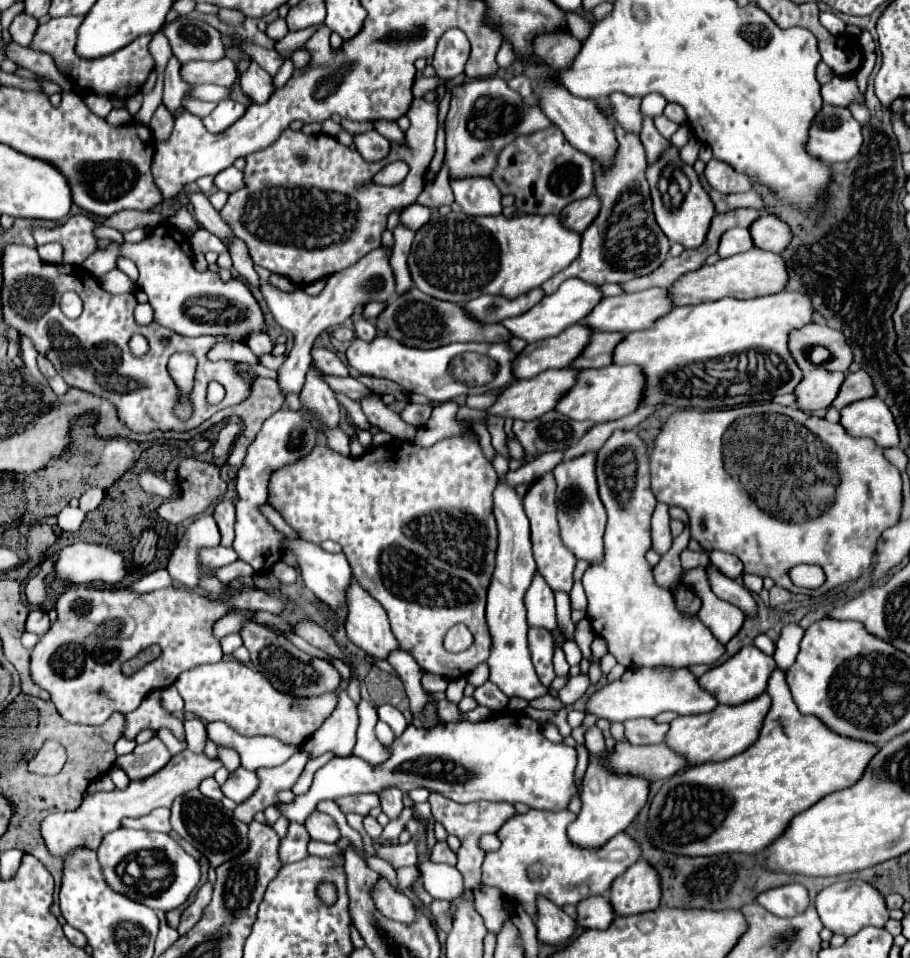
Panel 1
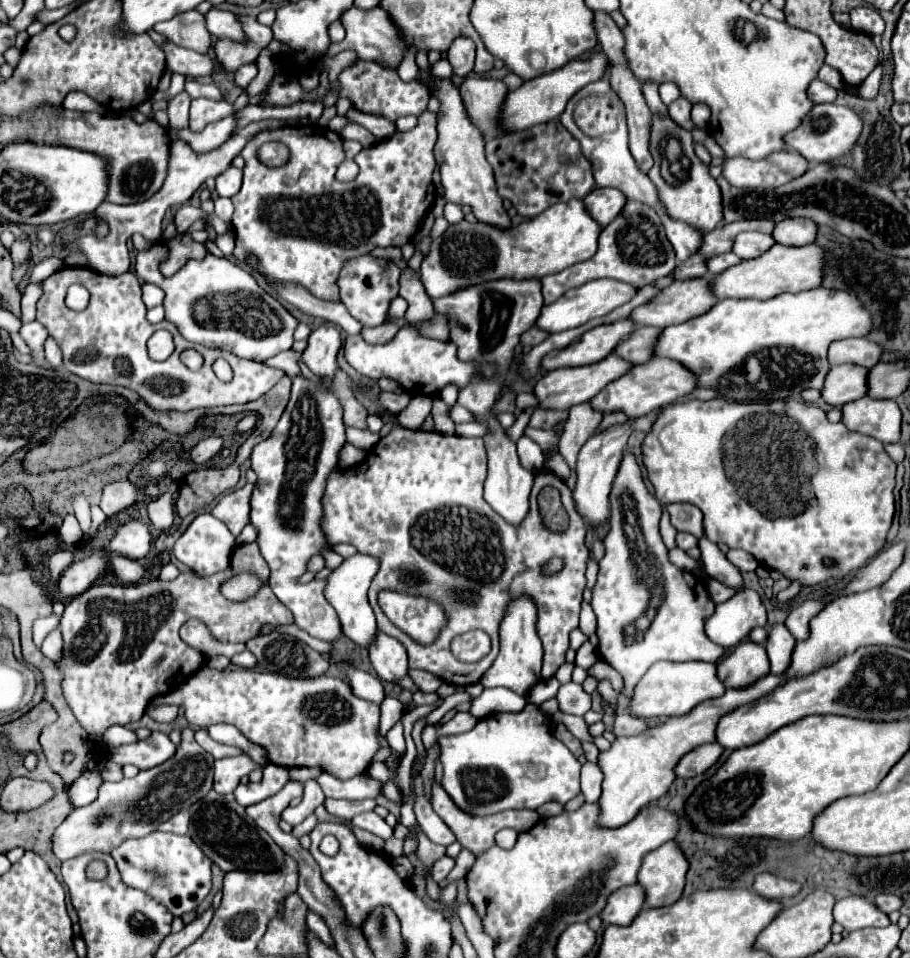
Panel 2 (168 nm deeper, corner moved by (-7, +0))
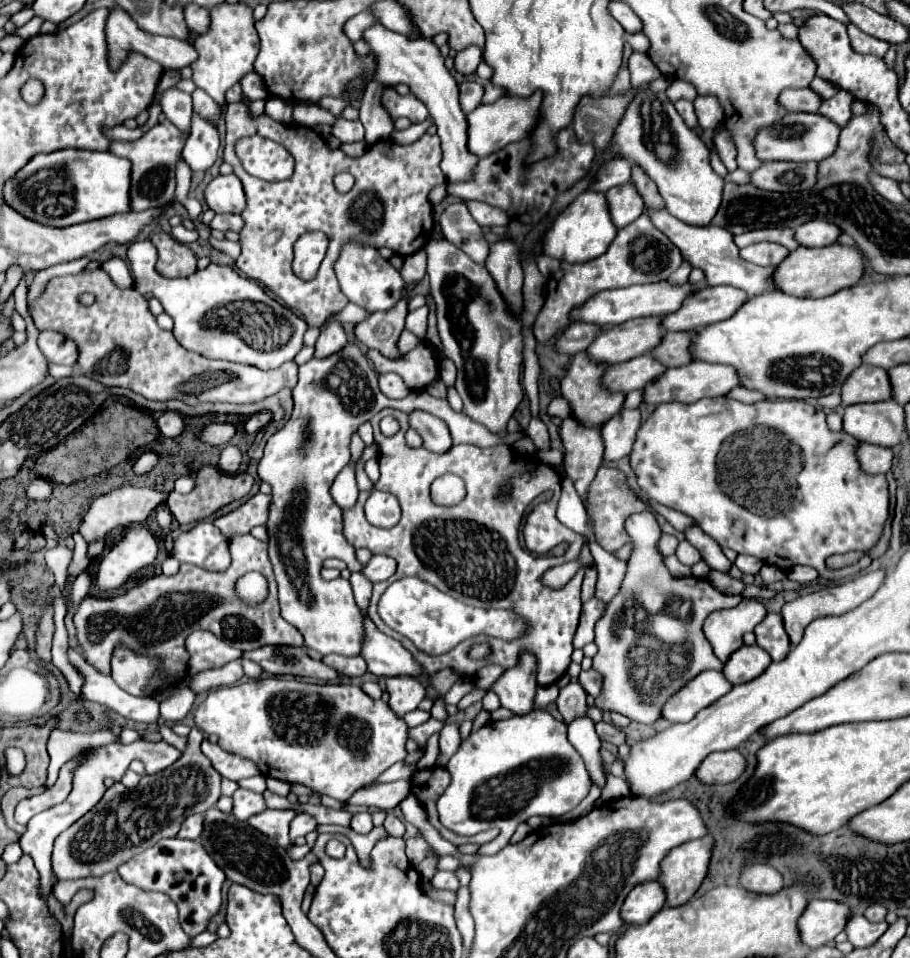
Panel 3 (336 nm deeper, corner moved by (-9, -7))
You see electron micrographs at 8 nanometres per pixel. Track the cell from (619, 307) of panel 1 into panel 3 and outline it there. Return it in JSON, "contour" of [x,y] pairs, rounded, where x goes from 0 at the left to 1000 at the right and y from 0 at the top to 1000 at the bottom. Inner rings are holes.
{"contour":[[[773,300],[764,304],[746,325],[729,331],[733,346],[764,346],[803,331],[821,314],[821,306],[810,300]]]}

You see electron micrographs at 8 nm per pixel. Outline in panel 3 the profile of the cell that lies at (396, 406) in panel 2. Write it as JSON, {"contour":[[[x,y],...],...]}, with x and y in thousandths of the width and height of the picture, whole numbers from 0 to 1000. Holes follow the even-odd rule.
{"contour":[[[454,429],[449,433],[452,446],[460,450],[465,456],[465,467],[474,469],[476,473],[491,473],[496,469],[496,454],[491,448],[489,439],[482,439],[482,435],[465,431],[465,429]]]}

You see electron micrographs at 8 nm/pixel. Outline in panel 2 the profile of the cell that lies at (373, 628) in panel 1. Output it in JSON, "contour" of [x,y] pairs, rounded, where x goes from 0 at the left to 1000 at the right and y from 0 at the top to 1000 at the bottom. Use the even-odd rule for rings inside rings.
{"contour":[[[414,658],[410,670],[405,672],[405,687],[416,708],[434,712],[447,706],[447,683],[436,666],[427,666]]]}

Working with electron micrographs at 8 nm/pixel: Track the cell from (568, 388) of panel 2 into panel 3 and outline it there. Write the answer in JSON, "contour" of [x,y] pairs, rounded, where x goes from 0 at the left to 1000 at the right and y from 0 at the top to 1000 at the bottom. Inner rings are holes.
{"contour":[[[702,371],[693,377],[671,381],[663,394],[663,400],[671,408],[691,410],[696,406],[709,404],[713,398],[718,398],[720,394],[724,394],[731,387],[733,387],[733,383],[729,379],[724,379],[720,373]]]}

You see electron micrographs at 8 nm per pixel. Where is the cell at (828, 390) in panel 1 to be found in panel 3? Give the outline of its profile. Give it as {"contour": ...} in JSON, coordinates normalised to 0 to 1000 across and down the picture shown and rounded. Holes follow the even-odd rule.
{"contour":[[[953,379],[946,381],[929,398],[924,406],[924,414],[926,414],[926,423],[979,416],[979,400],[977,400],[975,387]]]}

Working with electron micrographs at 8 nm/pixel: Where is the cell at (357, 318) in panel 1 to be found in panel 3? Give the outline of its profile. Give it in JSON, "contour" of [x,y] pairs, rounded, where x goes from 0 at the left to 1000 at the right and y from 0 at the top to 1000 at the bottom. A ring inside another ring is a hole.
{"contour":[[[395,252],[377,254],[373,270],[368,272],[368,285],[370,285],[373,300],[379,306],[379,310],[386,316],[392,316],[392,318],[401,320],[405,327],[425,325],[425,323],[434,320],[436,314],[441,312],[443,291],[441,291],[438,283],[432,281],[430,275],[425,270],[421,270],[416,266],[416,260],[410,258],[410,256],[395,254]]]}

